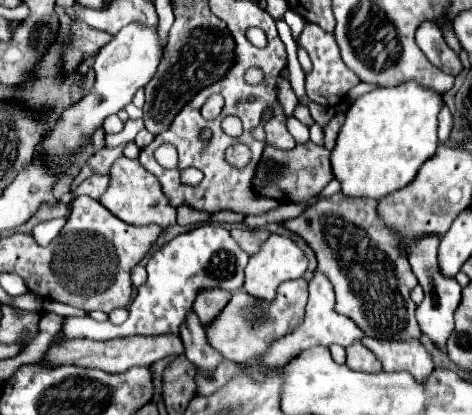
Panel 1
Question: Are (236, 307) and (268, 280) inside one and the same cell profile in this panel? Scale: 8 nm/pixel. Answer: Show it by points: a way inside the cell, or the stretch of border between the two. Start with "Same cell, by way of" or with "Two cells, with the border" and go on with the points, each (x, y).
Two cells, with the border (242, 289), (245, 289), (251, 296), (262, 299), (264, 303), (267, 303), (276, 296), (278, 287), (282, 283), (304, 278)

